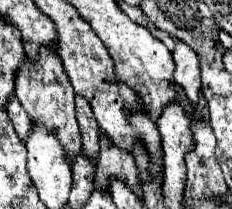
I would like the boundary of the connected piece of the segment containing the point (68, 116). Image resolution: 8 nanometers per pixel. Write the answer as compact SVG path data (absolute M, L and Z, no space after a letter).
M42 48L36 62L24 60L22 68L16 74L16 98L20 100L20 104L24 106L32 122L46 126L46 130L58 136L68 160L74 160L82 152L82 138L80 138L80 128L78 128L76 112L74 112L76 94L62 68L60 56L56 56L48 48Z

